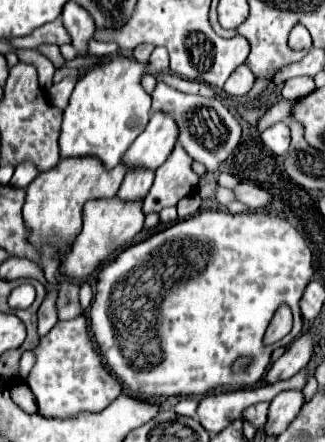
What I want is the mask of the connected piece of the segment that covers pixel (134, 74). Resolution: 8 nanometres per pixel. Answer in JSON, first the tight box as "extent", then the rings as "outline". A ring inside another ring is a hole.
{"extent":[59,48,169,168],"outline":[[[155,48],[147,62],[137,62],[123,54],[115,54],[89,68],[75,84],[69,106],[65,108],[59,138],[61,156],[95,156],[107,168],[117,166],[127,148],[149,122],[151,96],[143,90],[141,78],[145,74],[161,74],[165,70],[169,70],[169,54],[165,48]]]}

